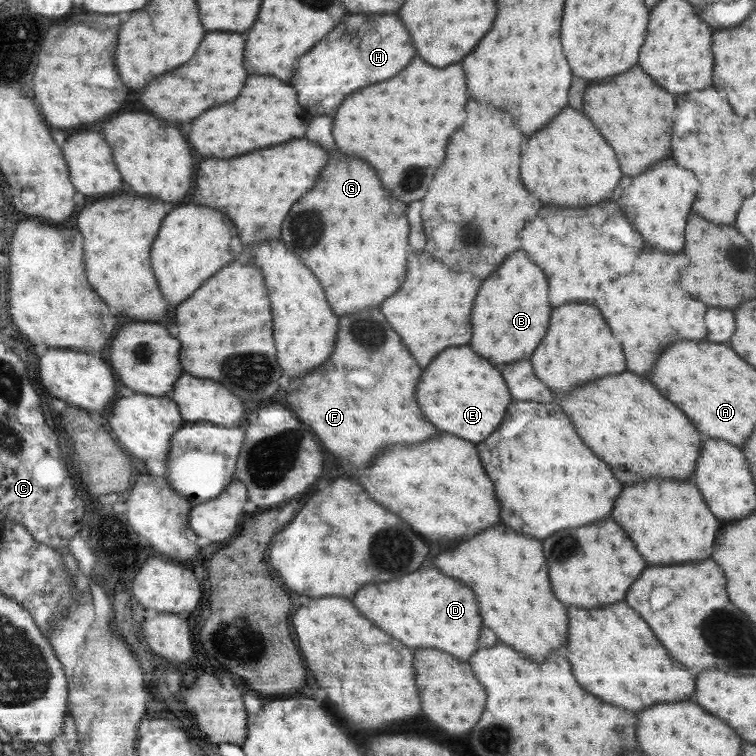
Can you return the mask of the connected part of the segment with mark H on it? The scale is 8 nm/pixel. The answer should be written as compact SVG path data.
M346 14L330 38L324 38L318 46L314 46L314 50L310 49L306 58L300 58L290 84L295 87L298 98L302 98L302 106L306 106L310 114L334 116L346 96L358 88L396 76L414 54L410 34L398 16Z

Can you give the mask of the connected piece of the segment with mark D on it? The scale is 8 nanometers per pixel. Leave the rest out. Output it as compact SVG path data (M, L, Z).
M438 570L414 572L400 580L364 586L354 596L354 606L358 606L366 618L378 622L386 634L394 634L394 638L410 648L438 648L462 660L470 658L478 648L482 618L474 592Z

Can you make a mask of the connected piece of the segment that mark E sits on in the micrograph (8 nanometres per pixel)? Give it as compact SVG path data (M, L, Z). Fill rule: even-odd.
M454 346L450 350L442 350L442 354L430 362L426 374L422 374L418 402L422 402L426 418L430 418L438 430L456 434L476 444L500 426L512 398L502 374L488 360L472 352L468 346Z

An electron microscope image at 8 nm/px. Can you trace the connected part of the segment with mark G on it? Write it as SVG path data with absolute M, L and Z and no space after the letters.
M330 154L330 166L326 166L326 170L322 170L322 178L318 180L318 186L314 186L314 190L310 190L310 194L306 194L306 198L302 198L302 202L298 202L298 206L294 206L294 210L290 210L290 218L286 218L286 226L282 226L282 240L286 242L286 246L290 246L290 250L294 250L294 254L298 254L298 258L302 258L302 262L306 262L306 266L310 266L310 270L314 270L314 274L318 274L318 278L322 278L321 285L328 296L329 305L335 312L338 312L339 318L340 314L346 316L346 314L354 314L354 312L360 312L360 310L374 308L374 306L382 304L406 280L406 276L404 276L406 274L406 258L408 258L408 250L406 250L408 248L406 204L402 204L400 200L390 196L382 188L376 170L370 164L366 164L364 160L360 160L360 158L352 158L352 156L346 156L346 154Z

